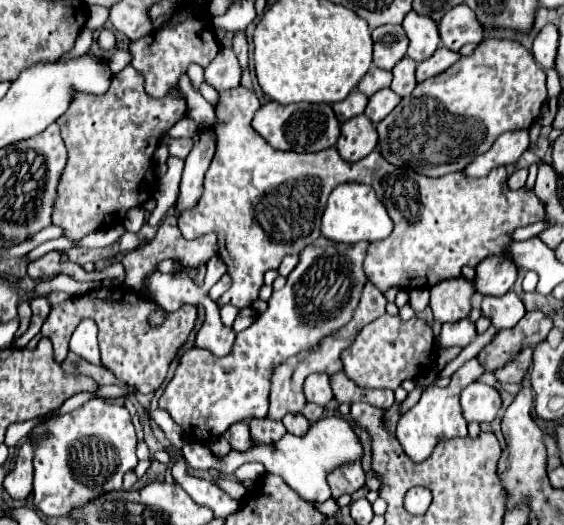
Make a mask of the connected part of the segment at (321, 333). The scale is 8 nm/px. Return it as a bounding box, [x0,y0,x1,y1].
[159,236,370,442]

